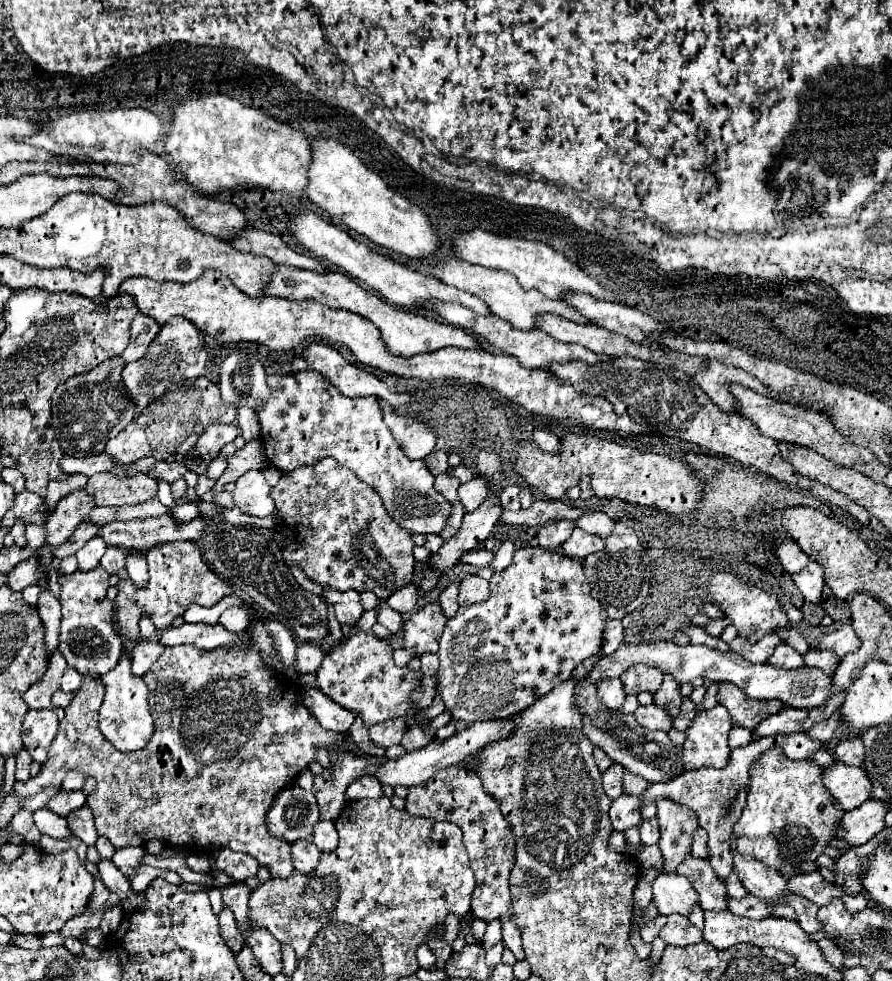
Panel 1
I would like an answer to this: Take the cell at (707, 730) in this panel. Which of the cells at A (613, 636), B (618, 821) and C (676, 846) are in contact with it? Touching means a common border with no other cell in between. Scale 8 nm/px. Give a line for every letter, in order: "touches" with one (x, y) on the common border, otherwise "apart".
A: apart
B: apart
C: apart

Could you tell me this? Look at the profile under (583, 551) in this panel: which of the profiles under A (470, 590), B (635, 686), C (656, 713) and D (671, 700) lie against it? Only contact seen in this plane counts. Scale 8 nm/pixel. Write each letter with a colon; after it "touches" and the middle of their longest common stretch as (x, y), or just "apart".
A: apart
B: apart
C: apart
D: apart

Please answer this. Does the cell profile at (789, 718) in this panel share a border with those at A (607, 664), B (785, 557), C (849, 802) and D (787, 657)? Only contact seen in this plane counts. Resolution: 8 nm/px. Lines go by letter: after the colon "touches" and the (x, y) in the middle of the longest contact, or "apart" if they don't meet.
A: touches (796, 707)
B: apart
C: apart
D: apart

